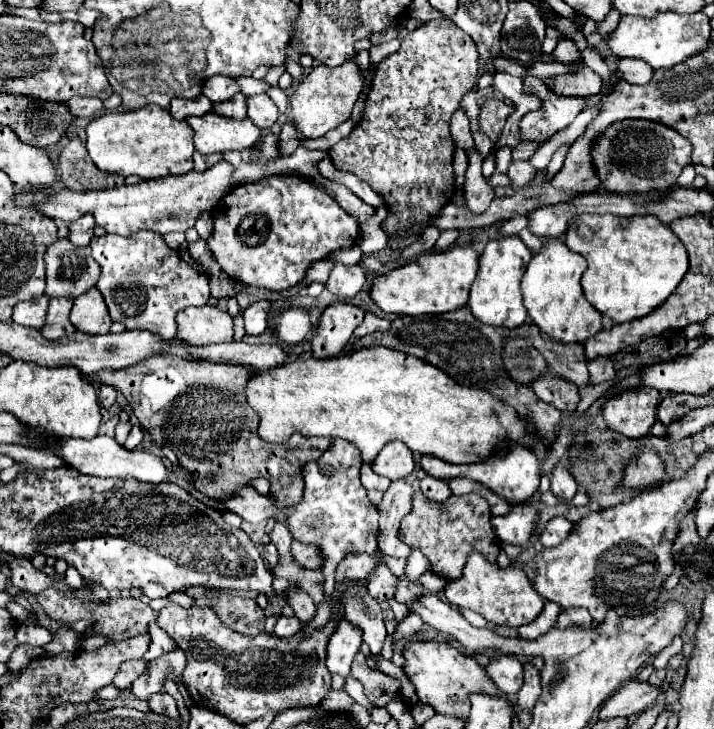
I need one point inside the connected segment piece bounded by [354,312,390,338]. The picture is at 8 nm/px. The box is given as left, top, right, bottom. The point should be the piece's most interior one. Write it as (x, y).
(372, 323)

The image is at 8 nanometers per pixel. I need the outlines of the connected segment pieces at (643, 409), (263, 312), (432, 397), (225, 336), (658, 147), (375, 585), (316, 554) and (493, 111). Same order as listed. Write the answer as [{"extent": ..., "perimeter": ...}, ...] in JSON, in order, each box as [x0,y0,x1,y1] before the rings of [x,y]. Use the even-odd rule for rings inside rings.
[{"extent":[602,388,660,438],"perimeter":[[[654,388],[620,392],[606,402],[602,416],[610,430],[628,438],[644,438],[650,434],[650,428],[656,422],[658,400],[660,392]]]},{"extent":[244,300,270,336],"perimeter":[[[266,300],[254,302],[244,310],[246,334],[258,336],[258,334],[262,334],[266,330],[266,326],[268,326],[268,310],[270,310],[270,302],[266,302]]]},{"extent":[246,346,538,464],"perimeter":[[[386,346],[360,348],[352,354],[340,354],[324,360],[314,356],[296,358],[276,368],[256,370],[246,386],[246,400],[260,416],[258,434],[262,440],[282,444],[288,442],[294,432],[300,432],[302,436],[338,436],[352,442],[362,452],[364,462],[372,462],[390,440],[400,440],[412,452],[440,456],[452,464],[470,464],[486,460],[492,454],[504,456],[508,442],[520,442],[524,446],[538,442],[530,424],[522,424],[510,408],[502,408],[502,402],[494,400],[488,392],[478,392],[478,388],[462,388],[460,384],[454,384],[446,372],[434,368],[426,360],[404,352],[394,352]]]},{"extent":[178,306,232,346],"perimeter":[[[216,306],[186,308],[178,312],[178,336],[194,346],[232,340],[232,316]]]},{"extent":[594,120,692,194],"perimeter":[[[622,120],[606,130],[606,136],[594,146],[594,164],[598,168],[600,182],[612,192],[640,194],[650,190],[666,192],[664,186],[674,186],[678,178],[676,168],[688,166],[692,144],[676,130],[650,122],[650,120]]]},{"extent":[368,564,398,602],"perimeter":[[[380,564],[370,574],[368,594],[372,598],[376,598],[378,602],[388,602],[396,594],[396,582],[398,582],[398,578],[390,572],[390,568],[386,564]]]},{"extent":[292,542,322,570],"perimeter":[[[292,542],[292,556],[304,568],[312,568],[312,570],[320,570],[322,568],[322,554],[320,554],[318,546],[314,546],[314,544]]]},{"extent":[480,100,514,142],"perimeter":[[[488,100],[484,106],[482,106],[482,112],[480,112],[480,126],[482,130],[486,132],[486,136],[496,142],[502,134],[502,126],[506,122],[506,118],[514,112],[512,106],[502,106],[500,100]]]}]

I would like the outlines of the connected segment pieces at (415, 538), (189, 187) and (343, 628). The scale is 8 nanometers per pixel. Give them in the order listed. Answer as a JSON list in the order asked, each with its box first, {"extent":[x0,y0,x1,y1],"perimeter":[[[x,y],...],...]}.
[{"extent":[400,490,500,580],"perimeter":[[[418,490],[414,494],[410,514],[406,514],[402,520],[400,534],[410,548],[418,548],[430,560],[432,572],[436,572],[446,580],[462,576],[466,556],[472,550],[482,552],[490,562],[496,562],[500,554],[500,540],[494,536],[494,528],[490,524],[490,506],[478,494],[452,496],[452,500],[438,504],[434,500],[428,500]]]},{"extent":[30,162,236,236],"perimeter":[[[218,162],[214,164],[212,168],[208,168],[206,172],[188,172],[184,176],[166,176],[166,178],[156,178],[156,180],[146,180],[146,182],[140,182],[136,186],[122,186],[122,188],[110,188],[110,190],[92,190],[92,192],[74,192],[74,190],[68,190],[68,188],[58,188],[56,192],[52,192],[50,196],[42,198],[38,204],[30,206],[32,210],[40,212],[42,216],[46,218],[52,218],[52,220],[62,220],[66,224],[78,220],[80,216],[84,214],[92,214],[96,218],[96,226],[104,228],[108,234],[120,234],[120,236],[126,236],[126,234],[136,234],[140,230],[152,230],[152,232],[158,232],[158,234],[168,234],[168,232],[186,232],[190,228],[194,228],[196,224],[196,218],[204,212],[210,212],[212,202],[218,202],[222,200],[226,194],[230,194],[236,186],[234,178],[234,166],[228,164],[228,162]]]},{"extent":[326,620,362,678],"perimeter":[[[342,620],[342,624],[338,624],[338,632],[334,632],[328,644],[328,658],[326,658],[328,670],[332,674],[346,678],[350,674],[352,660],[360,650],[360,644],[362,644],[362,630],[354,628],[354,624],[350,624],[348,620]]]}]

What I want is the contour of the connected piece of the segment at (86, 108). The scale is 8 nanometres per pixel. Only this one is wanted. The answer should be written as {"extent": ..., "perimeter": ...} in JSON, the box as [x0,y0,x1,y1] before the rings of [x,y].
{"extent":[68,96,104,118],"perimeter":[[[74,96],[74,100],[68,100],[68,108],[78,118],[96,118],[96,116],[104,114],[102,100],[96,100],[96,98]]]}

